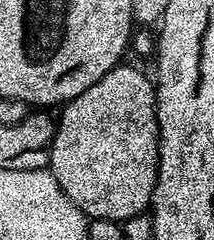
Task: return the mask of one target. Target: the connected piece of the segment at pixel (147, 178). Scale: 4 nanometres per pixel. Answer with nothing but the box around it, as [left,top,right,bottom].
[48,64,158,224]

